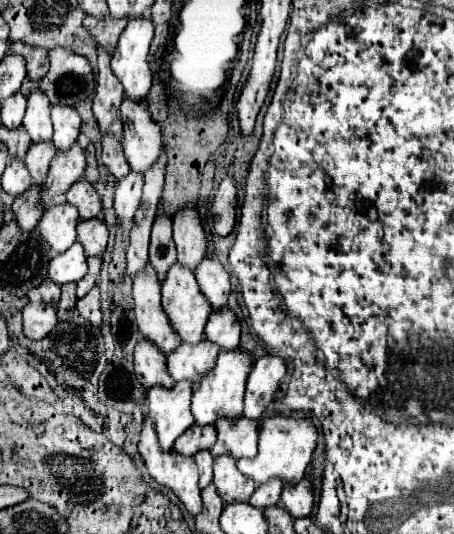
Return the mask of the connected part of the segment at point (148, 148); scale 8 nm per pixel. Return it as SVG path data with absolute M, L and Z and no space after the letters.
M130 100L122 102L122 124L124 136L122 146L126 148L126 158L130 168L148 170L154 164L162 150L162 134L156 120L152 120L146 100Z

